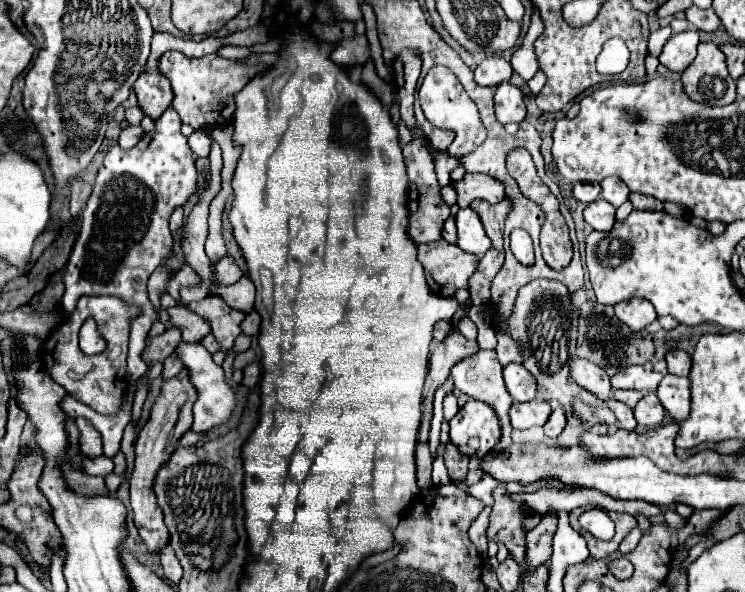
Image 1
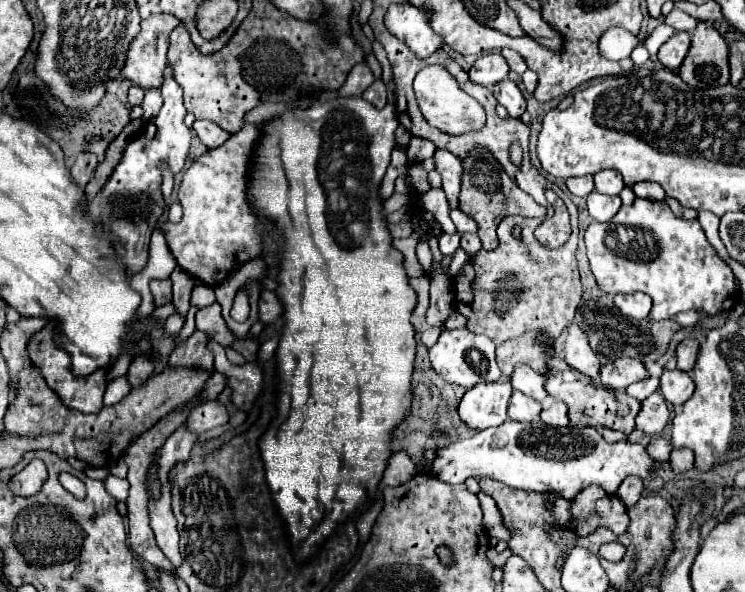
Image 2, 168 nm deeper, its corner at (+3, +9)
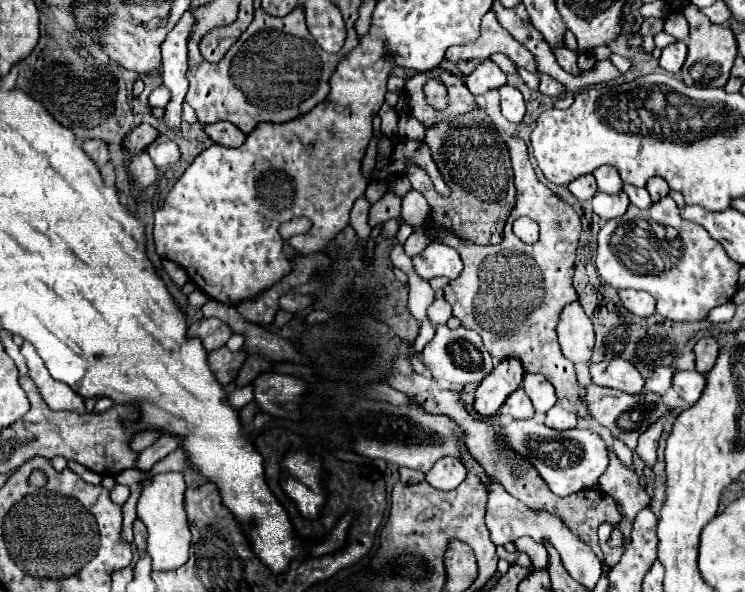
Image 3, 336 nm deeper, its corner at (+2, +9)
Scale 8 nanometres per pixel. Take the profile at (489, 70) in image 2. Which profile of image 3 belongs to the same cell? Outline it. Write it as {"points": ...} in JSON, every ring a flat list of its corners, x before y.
{"points":[[487,59,475,67,475,71,467,77,465,85,473,95,483,95,489,89,503,87,505,85,505,73,491,59]]}

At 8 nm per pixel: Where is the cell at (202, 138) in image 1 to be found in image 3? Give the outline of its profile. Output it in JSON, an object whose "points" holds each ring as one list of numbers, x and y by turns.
{"points":[[227,121,205,125,205,131,215,143,225,145,225,147,239,147,247,137,243,131,239,131,235,125,231,125]]}

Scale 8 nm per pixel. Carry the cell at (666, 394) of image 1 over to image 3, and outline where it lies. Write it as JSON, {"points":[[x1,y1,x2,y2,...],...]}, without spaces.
{"points":[[677,371,673,379,673,389,689,403,697,403,705,387,705,375,697,371]]}

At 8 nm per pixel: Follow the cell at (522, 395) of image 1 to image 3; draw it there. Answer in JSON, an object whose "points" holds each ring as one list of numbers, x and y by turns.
{"points":[[527,373,523,383,521,383,521,387,527,393,527,397,533,401,533,407,535,407,537,413,547,413,555,405,555,401,557,401,555,389,539,373]]}

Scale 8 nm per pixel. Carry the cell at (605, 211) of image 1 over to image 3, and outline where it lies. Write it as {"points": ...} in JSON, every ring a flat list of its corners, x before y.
{"points":[[621,191,617,195,607,195,607,193,597,193,593,197,593,211,601,217,601,219,613,219,619,217,627,211,629,207,629,199,627,195]]}

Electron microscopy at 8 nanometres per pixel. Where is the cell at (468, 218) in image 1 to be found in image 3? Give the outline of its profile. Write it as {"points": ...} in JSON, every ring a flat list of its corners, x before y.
{"points":[[429,243,423,253,413,257,413,269,417,275,421,275,427,281,431,281,435,277,457,279,463,271,463,263,455,249,451,249,447,245]]}

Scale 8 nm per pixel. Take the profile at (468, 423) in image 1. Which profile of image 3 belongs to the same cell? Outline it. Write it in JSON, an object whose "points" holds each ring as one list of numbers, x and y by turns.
{"points":[[503,359,479,385,475,393,475,411,479,415,495,415,507,395,511,395,523,381,525,367,519,359]]}

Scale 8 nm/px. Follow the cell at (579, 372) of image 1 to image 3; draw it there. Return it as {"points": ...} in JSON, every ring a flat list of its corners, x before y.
{"points":[[579,301,563,307,557,323,557,337,567,359,573,363,589,363,593,351,593,323,585,315]]}

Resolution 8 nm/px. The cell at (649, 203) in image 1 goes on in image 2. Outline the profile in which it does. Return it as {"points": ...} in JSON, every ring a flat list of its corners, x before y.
{"points":[[642,181,636,183,636,187,632,189,636,197,644,197,644,199,654,199,654,201,664,201,664,189,658,183,650,183,650,181]]}

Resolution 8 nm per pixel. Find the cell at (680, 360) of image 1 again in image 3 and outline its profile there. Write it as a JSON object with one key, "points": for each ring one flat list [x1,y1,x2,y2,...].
{"points":[[703,337,697,341,695,355,697,355,697,371,699,373,711,371,711,367,715,365,715,361,719,357,719,349,721,349,721,345,717,343,715,337]]}

